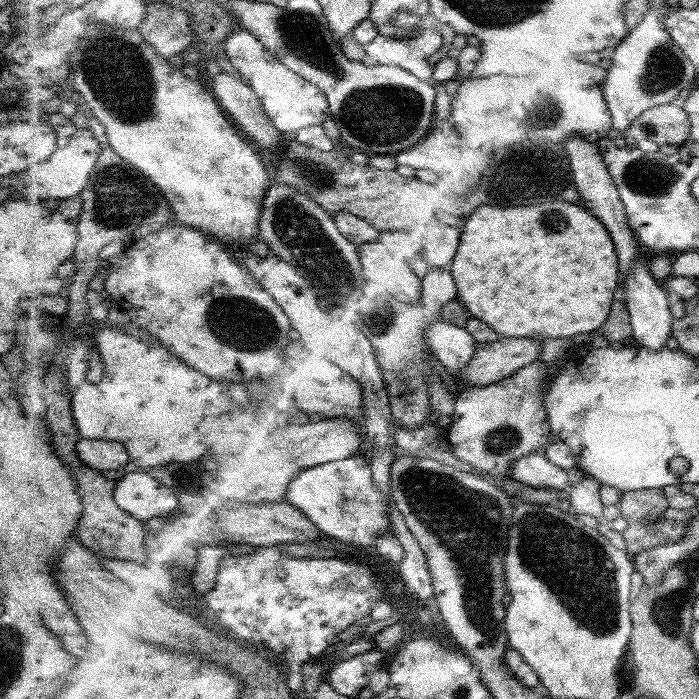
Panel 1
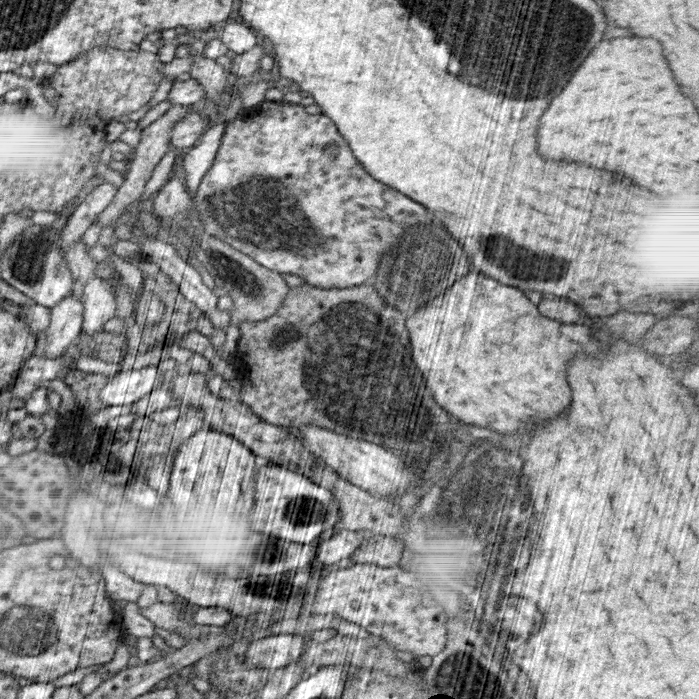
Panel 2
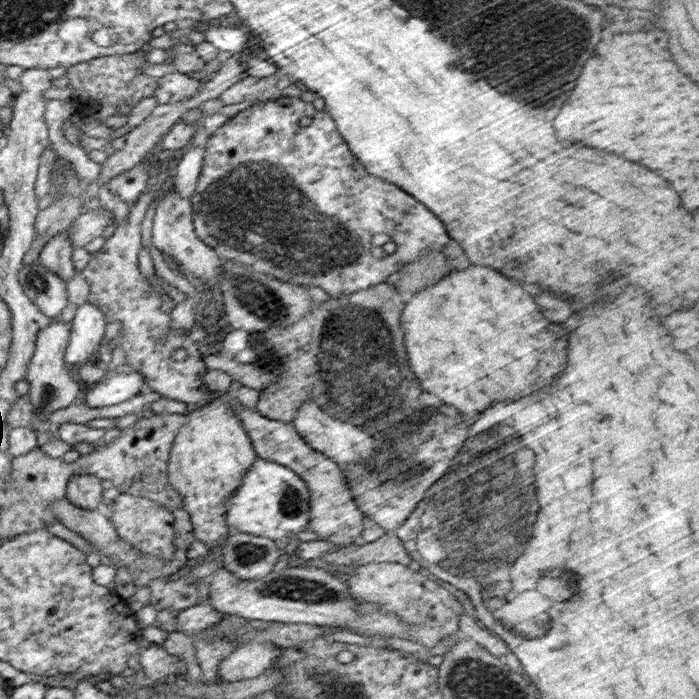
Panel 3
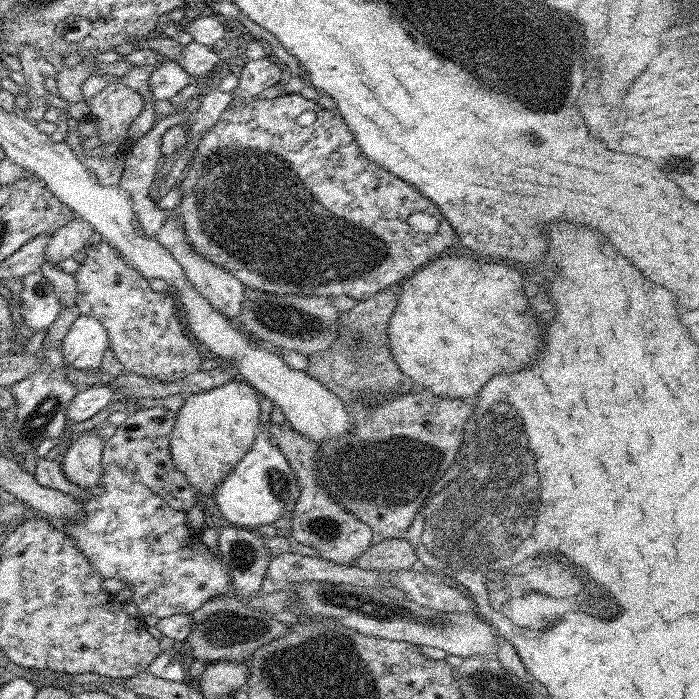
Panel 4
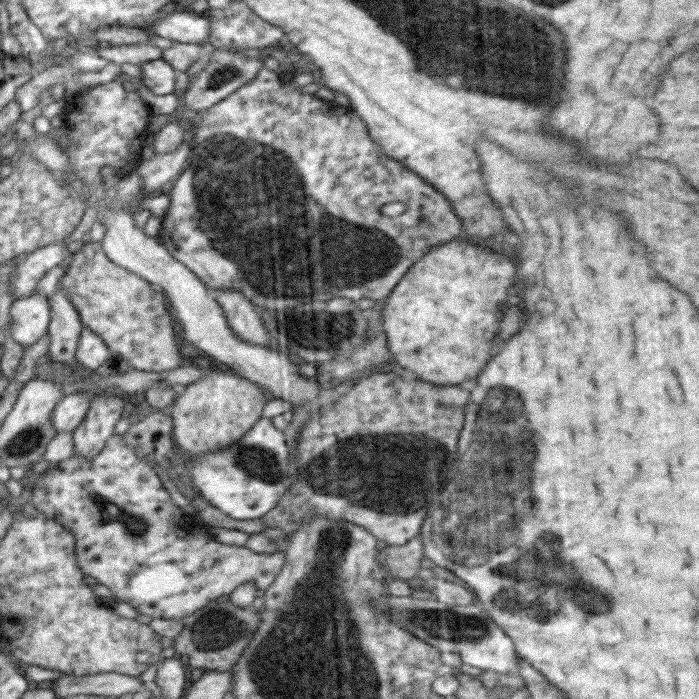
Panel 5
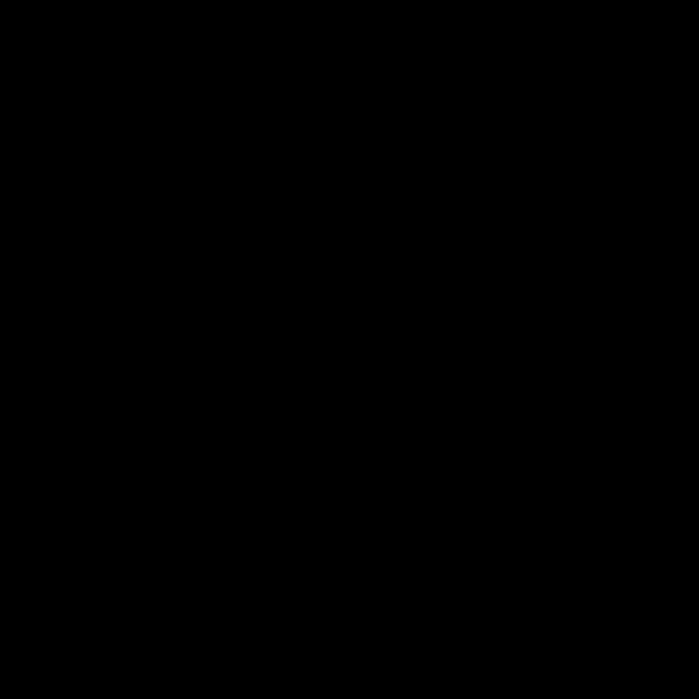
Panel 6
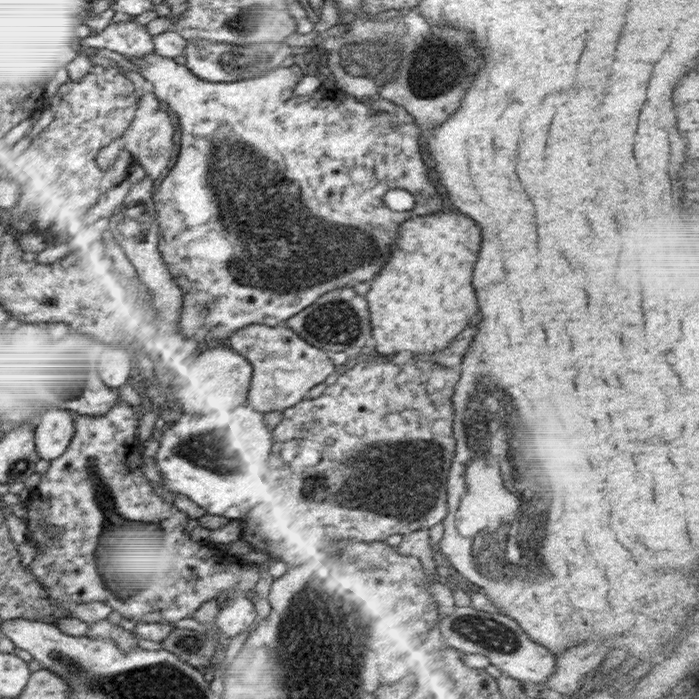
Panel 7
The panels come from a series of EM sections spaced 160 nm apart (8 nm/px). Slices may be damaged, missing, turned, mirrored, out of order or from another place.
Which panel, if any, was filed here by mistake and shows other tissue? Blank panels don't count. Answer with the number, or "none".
1

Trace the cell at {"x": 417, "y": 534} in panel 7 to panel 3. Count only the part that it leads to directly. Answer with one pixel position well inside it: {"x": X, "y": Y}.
{"x": 388, "y": 550}

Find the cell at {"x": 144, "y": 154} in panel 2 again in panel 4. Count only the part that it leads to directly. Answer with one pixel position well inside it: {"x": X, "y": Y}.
{"x": 74, "y": 236}

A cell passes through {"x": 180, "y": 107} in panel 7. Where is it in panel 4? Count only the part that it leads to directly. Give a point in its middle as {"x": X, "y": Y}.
{"x": 351, "y": 237}

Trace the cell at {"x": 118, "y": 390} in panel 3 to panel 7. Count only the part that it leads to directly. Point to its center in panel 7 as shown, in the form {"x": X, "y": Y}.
{"x": 55, "y": 431}

